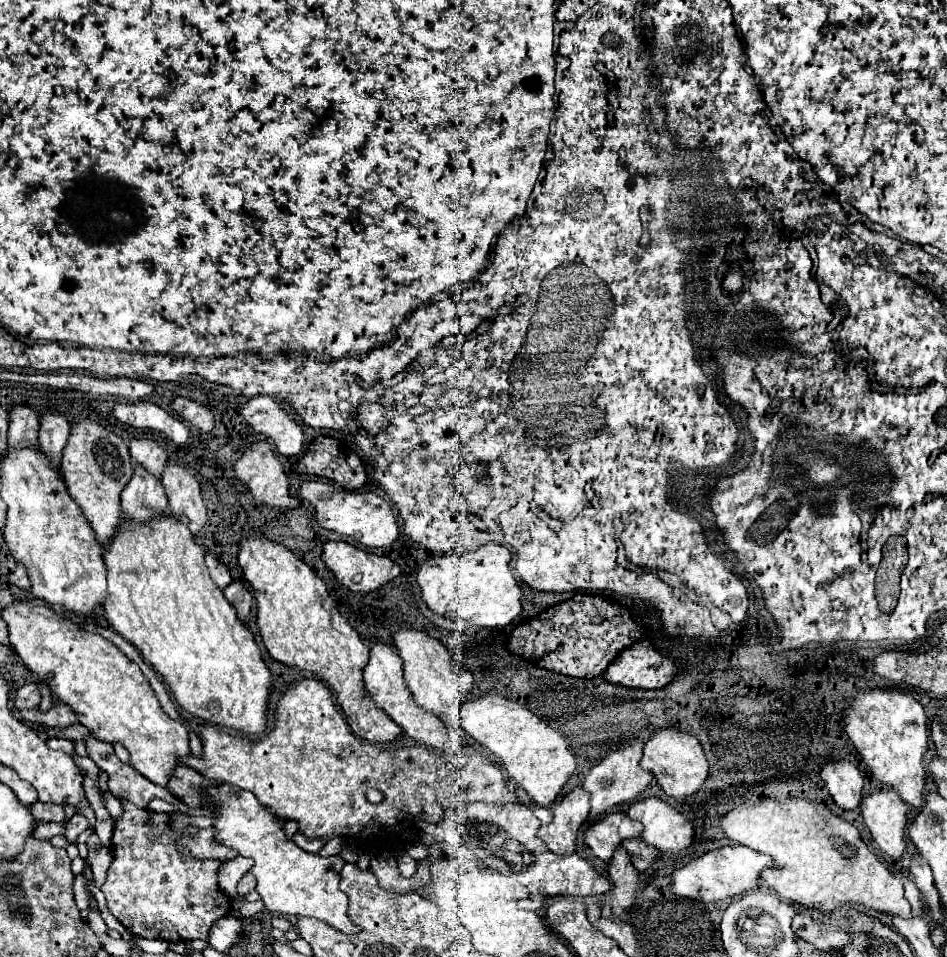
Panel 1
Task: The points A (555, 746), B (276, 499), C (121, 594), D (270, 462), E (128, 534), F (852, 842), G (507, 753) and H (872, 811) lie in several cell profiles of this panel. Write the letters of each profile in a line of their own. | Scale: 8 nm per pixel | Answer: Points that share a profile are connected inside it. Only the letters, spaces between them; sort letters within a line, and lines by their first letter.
A G
B D
C E
F
H

